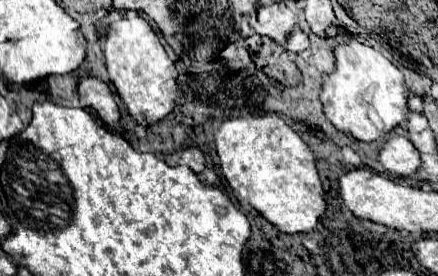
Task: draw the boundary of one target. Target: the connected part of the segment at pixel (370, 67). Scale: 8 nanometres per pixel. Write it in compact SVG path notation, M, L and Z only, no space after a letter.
M358 41L340 43L334 49L336 69L322 85L320 101L324 115L338 131L346 131L358 141L376 141L390 133L406 119L408 91L404 87L402 71L392 65L382 53Z

